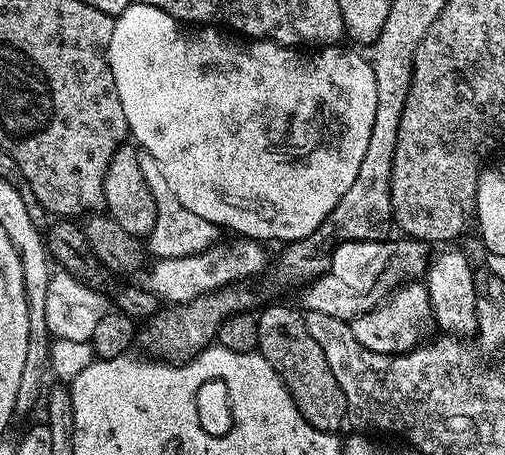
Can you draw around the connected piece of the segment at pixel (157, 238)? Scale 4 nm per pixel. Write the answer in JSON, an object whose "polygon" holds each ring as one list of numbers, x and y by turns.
{"polygon":[[142,152,139,153,138,159,140,160,140,172,144,172,144,184,148,184,148,189,152,192,156,212,156,224,152,224,149,234,144,238,145,249,149,253,151,250,155,259,179,258,204,252,219,241,220,228,204,220,204,216,196,216,196,212,188,212,188,208,184,208,184,204,176,200,176,195,172,193,172,188,168,185,160,164,153,159,152,155]]}

